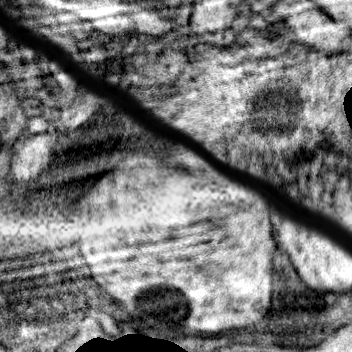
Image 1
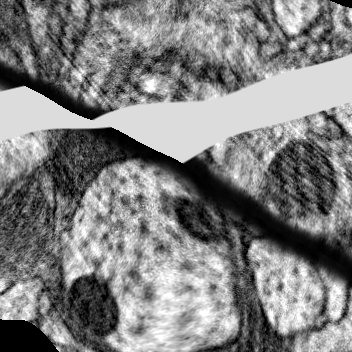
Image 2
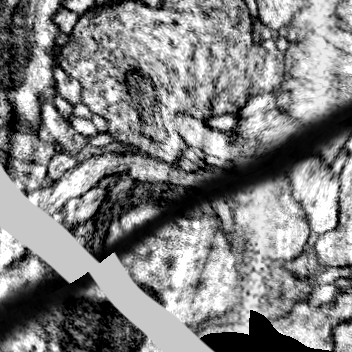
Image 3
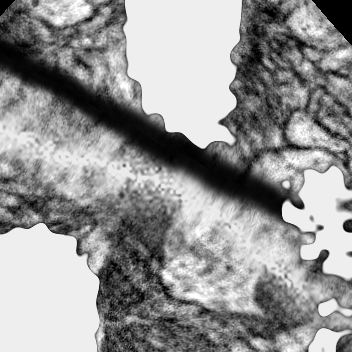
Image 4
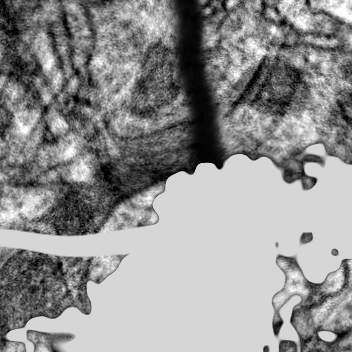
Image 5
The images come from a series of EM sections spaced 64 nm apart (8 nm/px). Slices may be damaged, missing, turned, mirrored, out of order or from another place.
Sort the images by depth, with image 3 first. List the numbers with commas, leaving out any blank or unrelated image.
3, 5, 2, 4, 1

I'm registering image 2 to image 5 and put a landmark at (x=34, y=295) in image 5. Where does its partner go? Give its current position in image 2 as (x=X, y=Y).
(x=23, y=239)

